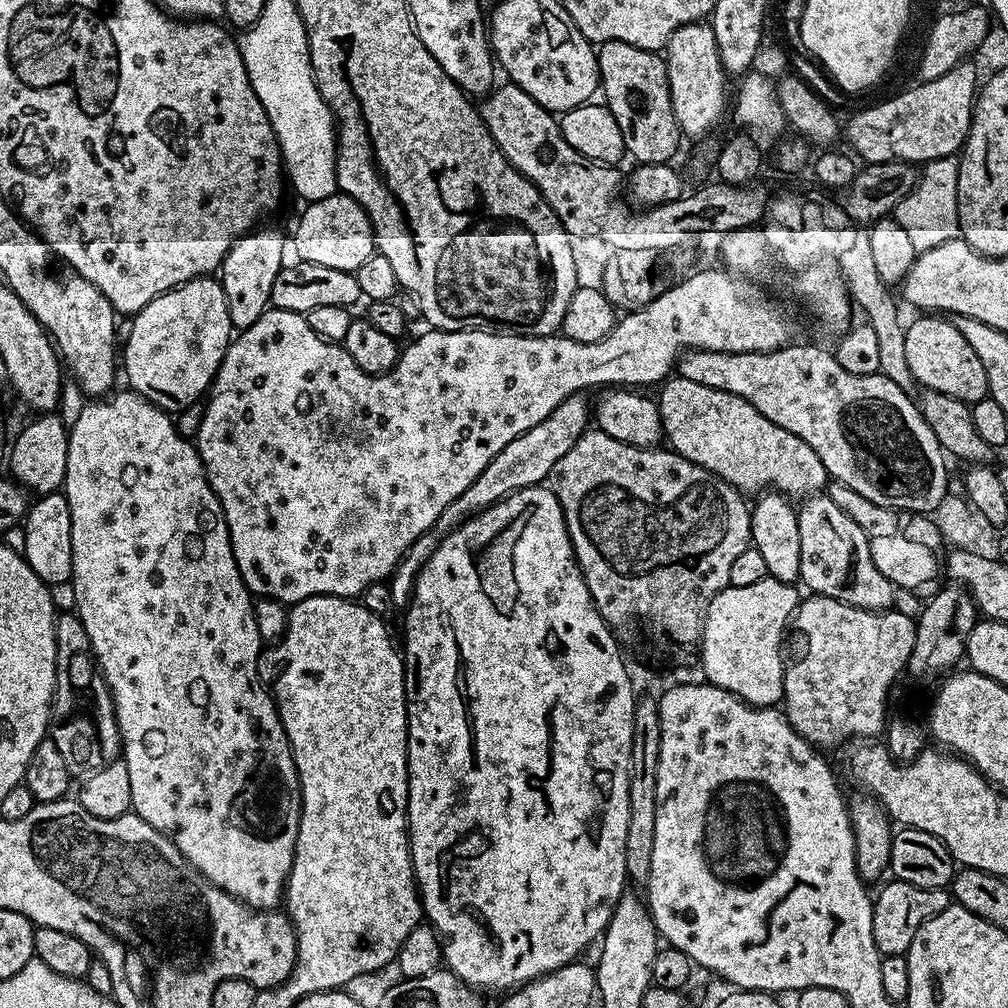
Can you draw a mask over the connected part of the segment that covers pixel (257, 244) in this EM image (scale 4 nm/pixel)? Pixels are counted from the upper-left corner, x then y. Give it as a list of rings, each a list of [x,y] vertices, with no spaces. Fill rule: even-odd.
[[[272,228],[256,231],[249,230],[239,236],[218,269],[218,279],[226,294],[226,310],[230,310],[230,322],[236,330],[254,326],[254,322],[258,322],[258,318],[268,311],[272,303],[274,278],[278,278],[286,264],[283,238]]]

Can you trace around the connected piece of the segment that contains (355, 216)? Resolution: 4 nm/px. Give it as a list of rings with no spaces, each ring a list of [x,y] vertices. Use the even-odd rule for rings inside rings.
[[[337,194],[308,204],[305,209],[296,224],[296,252],[303,263],[354,274],[358,266],[376,252],[376,236],[370,218],[354,198]]]

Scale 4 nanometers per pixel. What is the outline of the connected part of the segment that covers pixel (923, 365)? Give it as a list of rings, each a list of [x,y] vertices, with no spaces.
[[[924,314],[921,320],[904,328],[906,334],[906,362],[910,362],[910,374],[921,389],[946,394],[958,398],[969,406],[988,396],[986,370],[982,370],[982,361],[974,354],[974,346],[966,342],[947,318],[940,314]]]

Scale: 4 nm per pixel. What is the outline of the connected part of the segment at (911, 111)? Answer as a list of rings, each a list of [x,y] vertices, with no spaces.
[[[965,62],[942,74],[942,78],[917,85],[909,92],[900,92],[881,104],[872,104],[854,113],[848,126],[846,122],[847,147],[864,164],[903,162],[923,166],[929,160],[955,156],[963,149],[972,125],[972,105],[978,91],[975,66]]]

